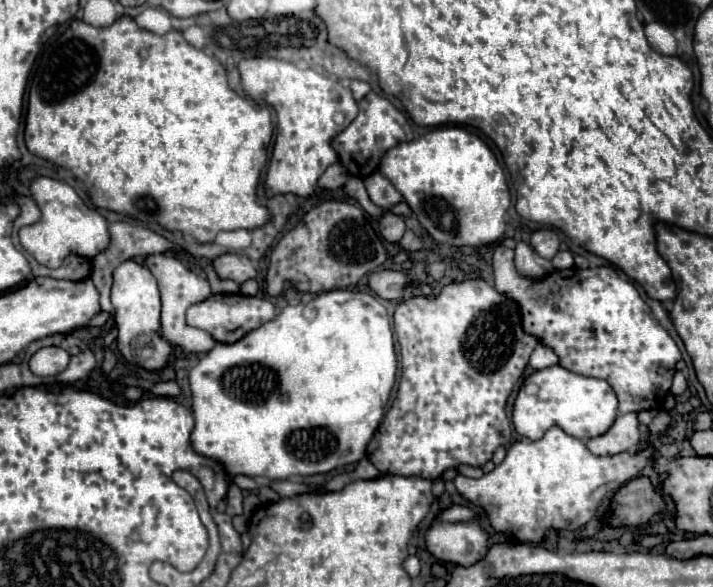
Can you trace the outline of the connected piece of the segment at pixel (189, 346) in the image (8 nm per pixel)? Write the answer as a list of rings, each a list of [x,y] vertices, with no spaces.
[[[153,254],[153,256],[147,256],[145,260],[145,266],[153,272],[153,276],[157,278],[157,284],[159,284],[159,292],[161,292],[161,330],[159,330],[159,336],[163,340],[167,340],[171,346],[179,346],[183,350],[183,354],[201,354],[201,352],[209,352],[213,346],[215,346],[215,340],[199,330],[199,328],[193,328],[185,322],[185,312],[189,306],[193,306],[195,302],[203,302],[207,300],[213,292],[211,292],[211,286],[209,286],[209,280],[191,272],[189,268],[185,268],[177,258],[169,256],[169,254]]]

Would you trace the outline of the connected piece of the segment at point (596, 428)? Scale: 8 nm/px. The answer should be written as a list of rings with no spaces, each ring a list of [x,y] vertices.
[[[549,366],[547,370],[537,370],[525,380],[525,386],[519,390],[513,406],[513,426],[515,430],[529,438],[539,440],[543,434],[559,426],[569,436],[579,440],[589,440],[605,434],[617,418],[617,396],[613,388],[599,380],[587,378],[575,372],[565,370],[563,366]]]

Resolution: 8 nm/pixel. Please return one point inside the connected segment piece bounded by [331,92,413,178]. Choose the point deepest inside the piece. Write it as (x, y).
(379, 125)

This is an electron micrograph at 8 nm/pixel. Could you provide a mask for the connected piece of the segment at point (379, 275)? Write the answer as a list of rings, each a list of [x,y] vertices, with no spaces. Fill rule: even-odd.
[[[381,270],[381,272],[373,272],[369,276],[367,286],[381,298],[387,300],[399,300],[403,298],[403,292],[409,284],[409,278],[403,272],[397,270]]]

